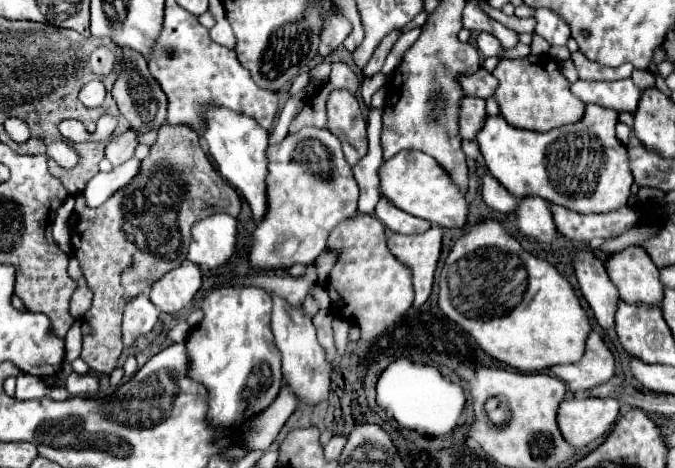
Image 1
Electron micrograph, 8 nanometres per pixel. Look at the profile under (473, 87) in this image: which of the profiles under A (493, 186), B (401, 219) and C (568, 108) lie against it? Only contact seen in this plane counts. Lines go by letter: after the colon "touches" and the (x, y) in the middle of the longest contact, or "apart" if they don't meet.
A: apart
B: apart
C: touches (498, 83)

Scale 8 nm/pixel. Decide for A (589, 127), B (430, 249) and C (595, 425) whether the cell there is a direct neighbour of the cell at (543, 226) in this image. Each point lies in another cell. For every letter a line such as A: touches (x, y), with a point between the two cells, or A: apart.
A: touches (537, 196)
B: apart
C: apart

